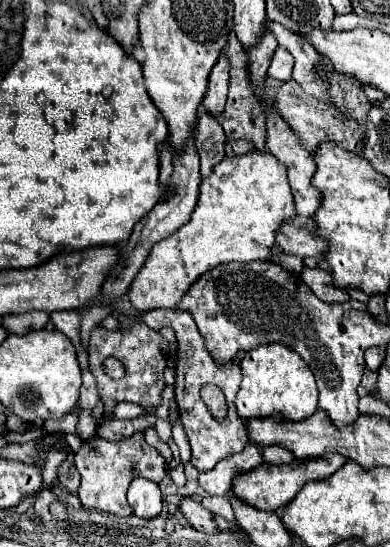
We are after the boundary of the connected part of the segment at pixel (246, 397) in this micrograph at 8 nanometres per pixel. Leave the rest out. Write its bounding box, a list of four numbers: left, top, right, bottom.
[237,344,317,420]

